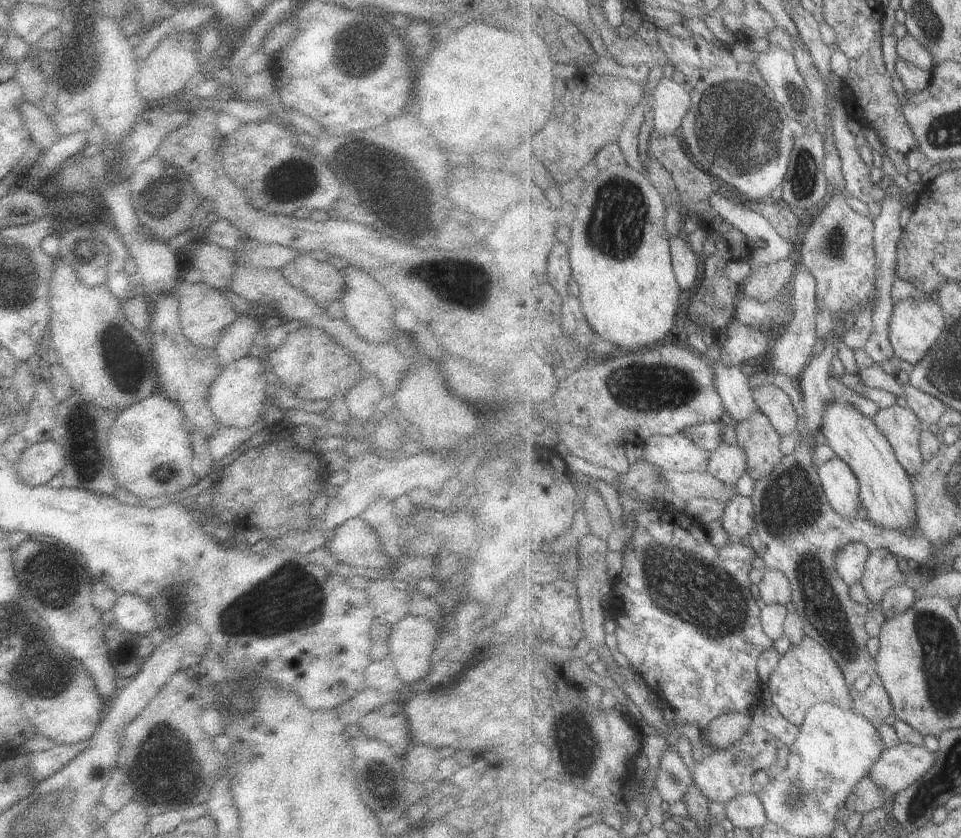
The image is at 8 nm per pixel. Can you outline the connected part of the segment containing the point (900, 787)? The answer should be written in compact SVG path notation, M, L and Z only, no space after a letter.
M900 743L884 752L879 762L873 766L870 774L873 782L879 788L883 788L888 797L894 798L899 792L905 791L919 780L924 779L936 764L936 760L936 754L927 750L924 745Z

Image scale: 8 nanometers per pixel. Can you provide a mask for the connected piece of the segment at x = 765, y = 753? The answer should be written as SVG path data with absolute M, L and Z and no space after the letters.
M755 721L745 736L731 744L729 748L719 752L708 751L693 767L693 781L697 788L707 796L709 802L727 804L741 794L757 794L761 796L773 780L781 777L788 768L790 746L777 740L773 734L765 730L762 721Z

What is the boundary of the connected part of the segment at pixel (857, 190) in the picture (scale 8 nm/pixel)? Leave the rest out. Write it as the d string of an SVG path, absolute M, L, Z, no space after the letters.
M833 98L833 130L835 142L842 159L842 172L845 176L845 190L847 194L866 204L871 202L884 202L888 196L883 188L879 188L871 180L871 169L861 158L857 144L856 134L849 126L849 112L845 110L840 98Z

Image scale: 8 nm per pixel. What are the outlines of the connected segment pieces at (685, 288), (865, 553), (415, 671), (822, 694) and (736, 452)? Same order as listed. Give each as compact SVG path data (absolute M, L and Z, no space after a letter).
M671 236L671 248L672 248L672 264L674 273L677 276L677 284L681 284L681 290L683 292L693 292L695 284L699 280L699 258L691 246L675 236Z
M853 541L837 552L836 570L847 585L862 583L872 551L863 541Z
M408 613L391 627L388 654L403 682L417 682L429 672L429 660L439 640L439 627L435 626L423 616Z
M808 635L798 644L791 644L789 650L780 656L766 686L774 706L795 725L802 725L808 713L821 702L829 702L845 710L854 709L852 690L849 689L840 665L823 645Z
M722 443L711 452L708 472L717 480L735 486L739 478L748 472L748 453L739 444Z

